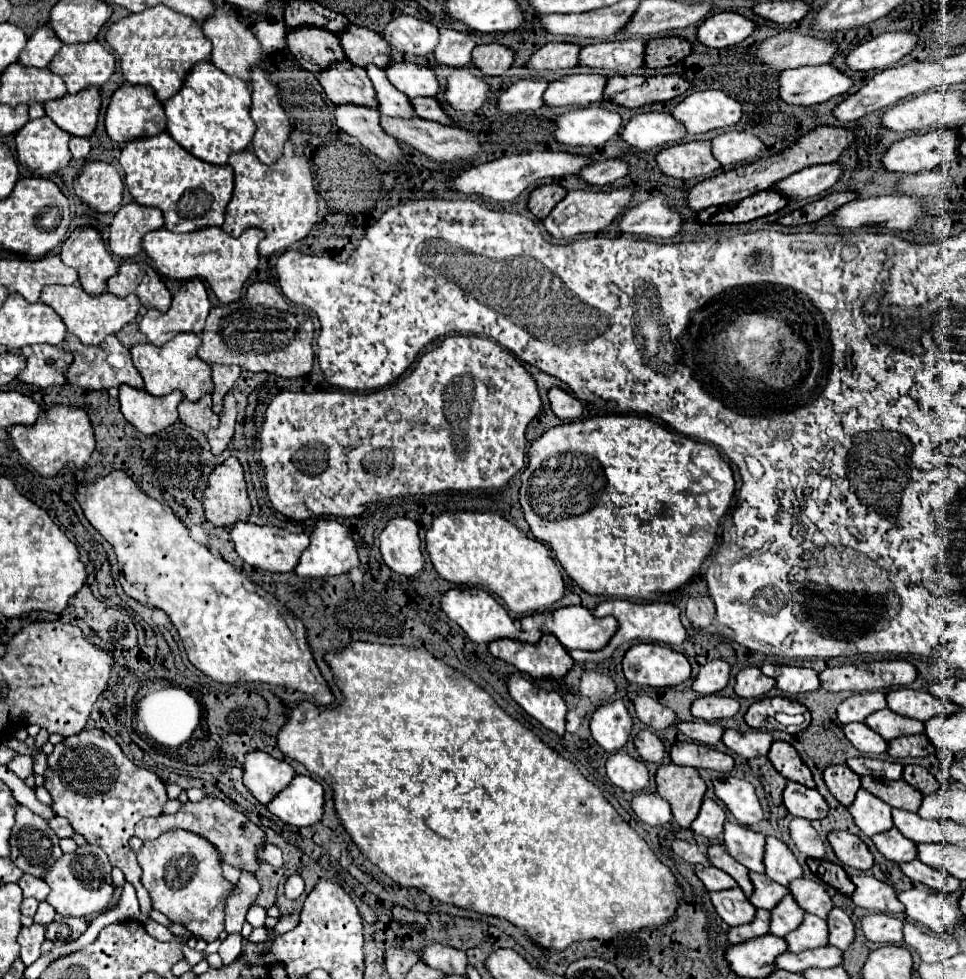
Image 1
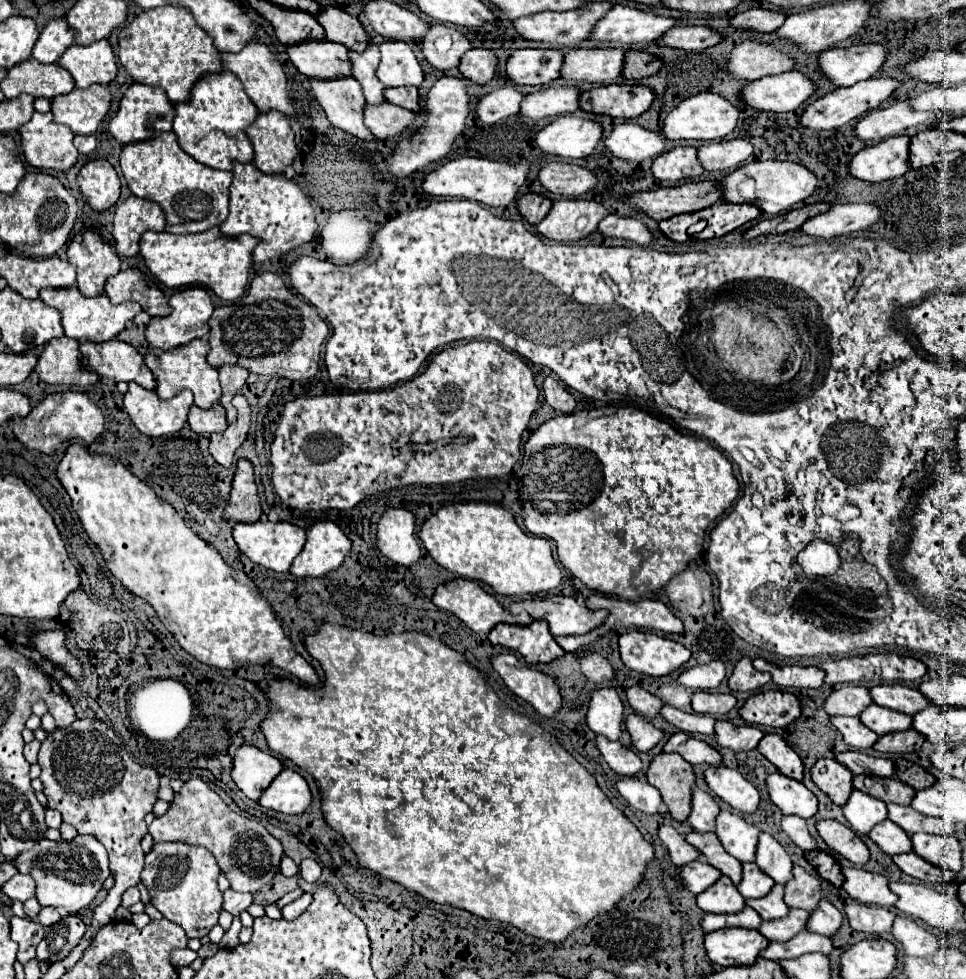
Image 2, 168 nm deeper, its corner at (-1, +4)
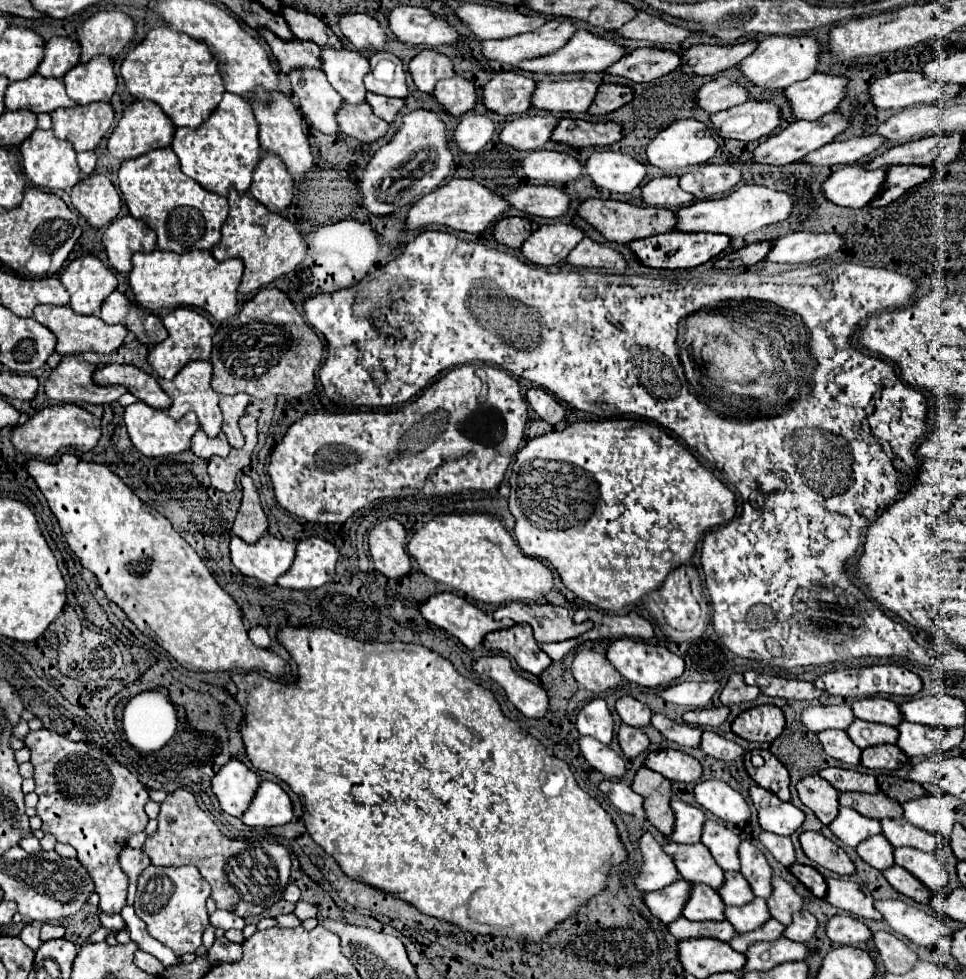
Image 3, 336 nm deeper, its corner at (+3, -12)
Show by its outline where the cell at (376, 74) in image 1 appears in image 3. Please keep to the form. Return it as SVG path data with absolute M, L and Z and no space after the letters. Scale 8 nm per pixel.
M320 48L320 60L322 72L344 100L350 100L350 104L364 100L366 88L362 78L370 70L364 54L348 48Z

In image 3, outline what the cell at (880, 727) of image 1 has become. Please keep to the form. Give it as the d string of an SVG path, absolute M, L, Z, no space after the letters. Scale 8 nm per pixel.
M854 720L846 730L846 734L860 750L876 744L896 744L898 740L898 728L864 720Z

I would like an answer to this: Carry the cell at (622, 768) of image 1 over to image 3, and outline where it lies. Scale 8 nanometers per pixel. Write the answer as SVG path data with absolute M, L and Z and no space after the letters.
M582 736L578 740L578 746L580 746L582 756L586 758L586 762L594 770L598 770L598 772L602 772L602 774L606 774L608 778L614 778L614 780L624 776L626 764L610 746L602 744L602 742L598 742L590 736Z

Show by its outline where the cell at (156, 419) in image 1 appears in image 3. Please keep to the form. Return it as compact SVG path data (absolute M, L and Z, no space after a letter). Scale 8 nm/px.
M136 402L136 404L128 406L126 412L124 412L124 422L126 422L130 440L136 446L136 450L140 450L144 456L152 456L152 458L168 456L168 454L178 454L178 452L188 450L192 436L200 428L198 418L196 418L194 412L188 412L182 420L174 420L174 418L168 416L166 410L150 408L144 402Z

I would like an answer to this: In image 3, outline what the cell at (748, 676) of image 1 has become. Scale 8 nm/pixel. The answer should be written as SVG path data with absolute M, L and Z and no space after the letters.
M732 674L728 678L728 684L724 686L724 690L720 692L720 702L724 706L730 706L730 704L738 704L738 702L750 702L754 700L756 696L760 694L758 686L748 686L744 682L744 676L742 674Z

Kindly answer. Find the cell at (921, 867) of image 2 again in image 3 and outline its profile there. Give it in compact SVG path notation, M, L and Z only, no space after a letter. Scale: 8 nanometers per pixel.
M892 866L892 868L884 870L882 874L890 882L890 886L894 890L898 890L900 894L904 894L904 896L908 896L920 904L930 902L932 892L922 882L918 882L914 876L910 876L910 872L906 872L902 866Z

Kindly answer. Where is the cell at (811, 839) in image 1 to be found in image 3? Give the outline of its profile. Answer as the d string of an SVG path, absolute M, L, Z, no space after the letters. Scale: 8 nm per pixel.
M762 832L760 834L760 842L764 844L764 848L784 866L792 866L796 862L794 856L794 846L790 842L788 836L774 836L770 832Z

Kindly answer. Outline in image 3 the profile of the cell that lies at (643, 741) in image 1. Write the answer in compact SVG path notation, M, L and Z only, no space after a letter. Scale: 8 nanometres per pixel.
M628 724L620 726L620 730L618 730L618 742L620 742L622 752L628 758L634 758L634 756L646 752L646 748L650 744L648 736L640 728L634 728L634 726L628 726Z

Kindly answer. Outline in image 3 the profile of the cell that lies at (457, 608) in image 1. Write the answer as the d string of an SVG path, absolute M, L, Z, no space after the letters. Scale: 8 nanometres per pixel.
M452 592L430 596L418 610L430 624L450 632L470 650L476 648L488 632L502 630L514 624L510 618L502 622L494 620L490 614L478 610Z

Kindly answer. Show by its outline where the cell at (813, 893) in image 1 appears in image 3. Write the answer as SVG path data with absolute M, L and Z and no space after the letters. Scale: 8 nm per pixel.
M780 876L772 878L772 894L766 900L770 916L776 918L778 922L782 922L784 926L790 924L790 916L792 912L798 912L798 908L802 908L802 898L796 894L796 890L782 880Z

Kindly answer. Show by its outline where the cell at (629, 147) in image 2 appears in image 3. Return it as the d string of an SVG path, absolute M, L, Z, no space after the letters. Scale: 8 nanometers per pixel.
M612 150L592 152L584 166L586 174L598 188L616 194L630 194L646 176L646 164L636 162L628 154Z

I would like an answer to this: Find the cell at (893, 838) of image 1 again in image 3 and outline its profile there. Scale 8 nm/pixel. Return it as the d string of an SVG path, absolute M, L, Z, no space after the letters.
M882 834L870 836L864 842L860 842L856 846L856 852L866 864L870 864L876 870L886 870L894 866L894 854L892 854L894 848Z

